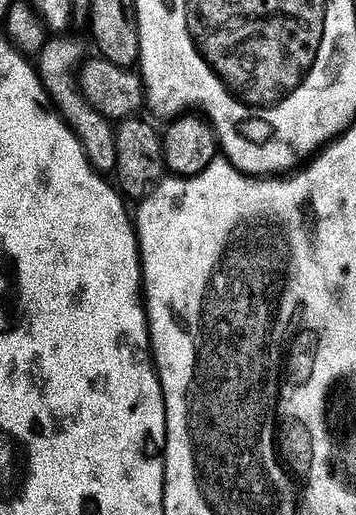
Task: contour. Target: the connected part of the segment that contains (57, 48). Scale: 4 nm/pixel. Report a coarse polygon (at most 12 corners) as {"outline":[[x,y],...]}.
{"outline":[[47,38],[36,70],[99,175],[117,172],[116,127],[82,96],[86,47]]}

